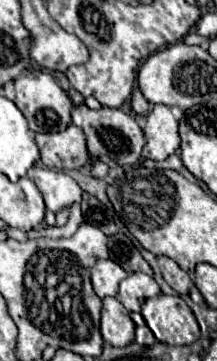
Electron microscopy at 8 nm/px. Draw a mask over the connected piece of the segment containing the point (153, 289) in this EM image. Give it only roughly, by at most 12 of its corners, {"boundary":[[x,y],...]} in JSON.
{"boundary":[[140,271],[120,283],[118,299],[128,311],[160,293],[158,283]]}

